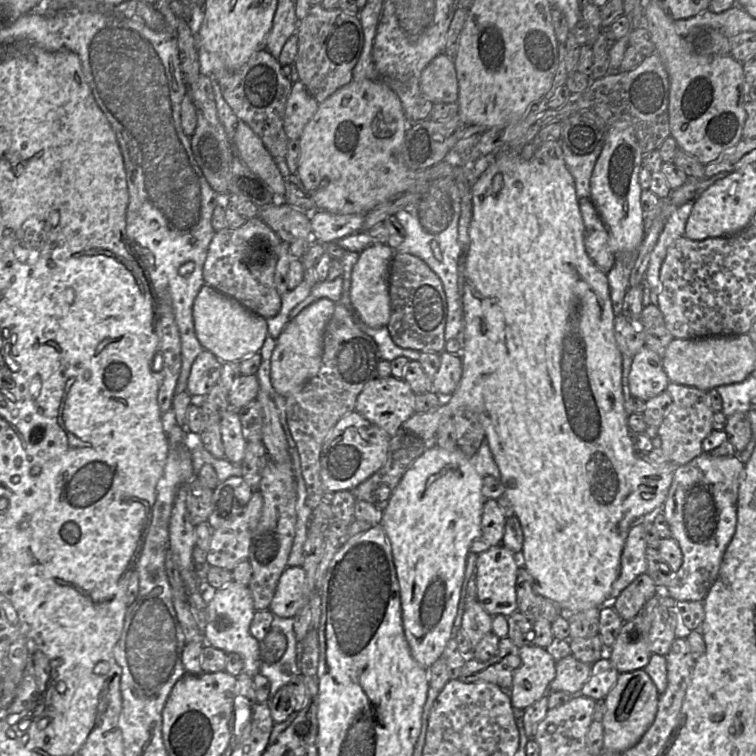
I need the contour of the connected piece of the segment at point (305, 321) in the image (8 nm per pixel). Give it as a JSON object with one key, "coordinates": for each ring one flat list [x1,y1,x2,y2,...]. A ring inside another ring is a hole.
{"coordinates":[[321,298,303,309,296,317,288,321,279,337,271,357,271,383,283,397,298,392,313,378,322,363,324,333,335,310,335,303]]}

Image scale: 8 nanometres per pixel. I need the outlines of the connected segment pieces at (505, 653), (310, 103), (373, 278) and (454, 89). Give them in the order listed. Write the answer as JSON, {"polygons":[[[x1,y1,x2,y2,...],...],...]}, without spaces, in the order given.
{"polygons":[[[508,637,500,638,498,654,486,662,467,657,458,680,464,683,493,683,505,691,510,691,513,675,521,665,519,649]],[[301,81,292,84,283,123,289,140,300,139,304,127,317,112,318,104]],[[372,244,359,254,351,276,350,299,362,321,372,328,387,326,390,319,390,265,395,250,386,244]],[[444,52,437,55,420,76,422,97,434,103,455,103,459,86,454,60]]]}

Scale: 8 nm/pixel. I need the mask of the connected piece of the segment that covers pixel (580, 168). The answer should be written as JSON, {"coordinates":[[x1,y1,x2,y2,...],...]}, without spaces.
{"coordinates":[[559,139,559,145,563,152,565,165,572,175,575,183,577,197,590,197,590,179,596,160,603,148,603,141,600,141,596,147,587,154,576,154,571,151,563,139]]}

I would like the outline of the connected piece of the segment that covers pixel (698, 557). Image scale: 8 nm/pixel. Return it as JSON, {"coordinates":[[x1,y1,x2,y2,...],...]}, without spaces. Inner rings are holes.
{"coordinates":[[701,453,689,463,675,468,671,486,661,511,670,528,672,538,682,552,682,564,669,585,662,591,675,601,704,602,714,586,725,557,726,550,737,528,738,492,744,464,737,453,729,457,714,457]]}

